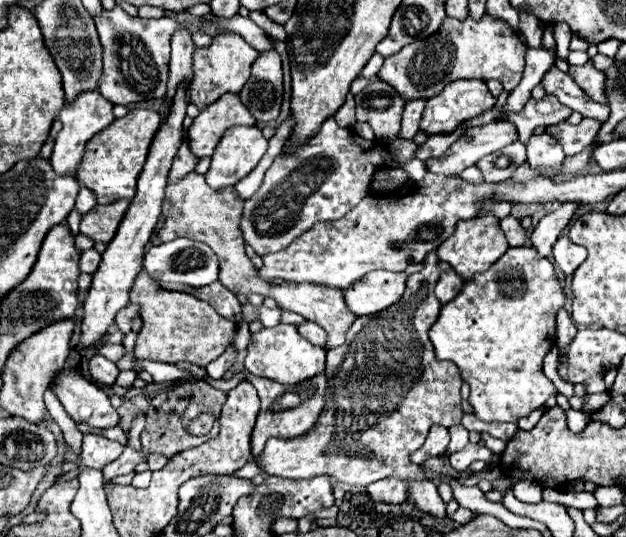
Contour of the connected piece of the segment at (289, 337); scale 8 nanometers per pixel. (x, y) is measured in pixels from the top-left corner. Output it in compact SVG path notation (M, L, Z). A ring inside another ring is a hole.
M276 325L272 329L262 329L260 333L250 337L248 355L246 355L246 371L256 377L266 377L284 385L294 385L304 379L310 379L324 371L324 359L326 351L322 347L316 347L308 343L302 335L298 335L298 329L294 325Z

